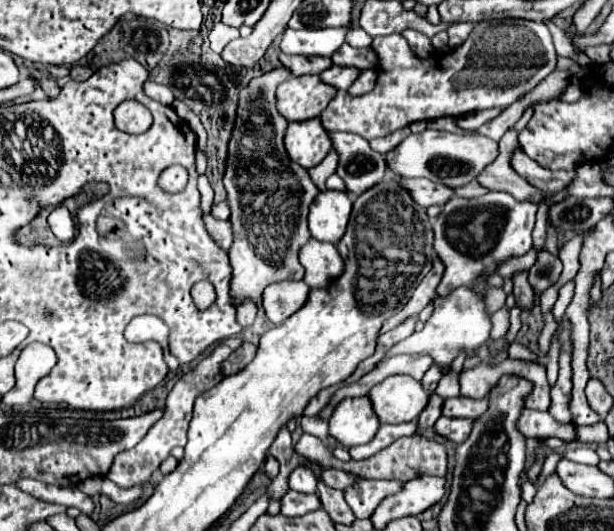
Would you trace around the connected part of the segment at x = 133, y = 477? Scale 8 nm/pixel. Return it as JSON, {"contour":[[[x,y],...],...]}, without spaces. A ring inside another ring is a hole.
{"contour":[[[230,337],[224,339],[210,357],[202,359],[192,371],[188,371],[186,375],[182,375],[182,379],[172,387],[168,399],[166,399],[166,413],[164,417],[148,431],[148,435],[132,449],[132,451],[122,451],[120,455],[116,455],[110,471],[108,471],[108,479],[112,483],[116,483],[122,489],[134,487],[134,485],[144,485],[150,481],[152,473],[158,469],[158,465],[168,457],[170,449],[176,445],[186,445],[186,433],[188,433],[188,423],[192,419],[192,407],[198,395],[202,395],[204,391],[212,389],[216,383],[220,383],[224,379],[222,375],[222,363],[230,357],[230,353],[242,343],[240,337]]]}

